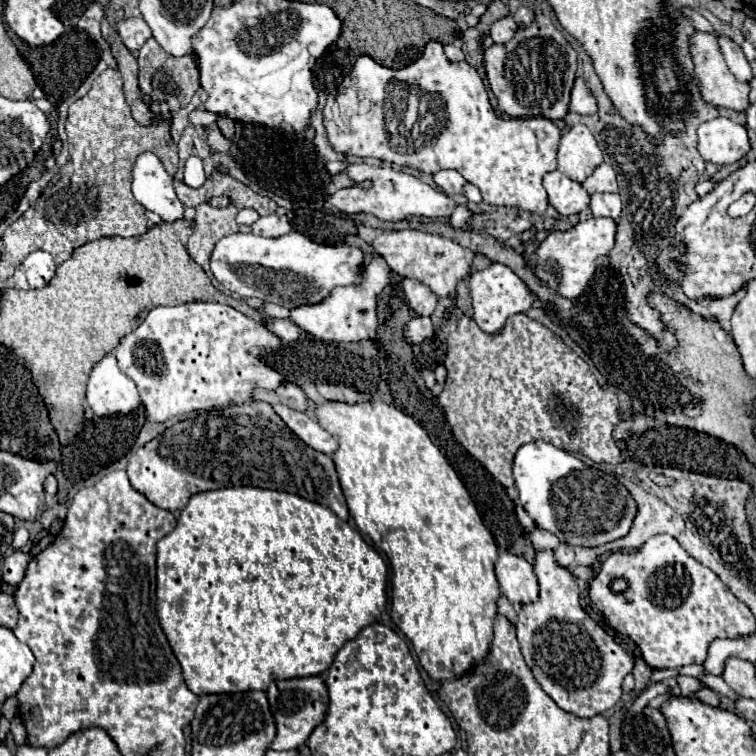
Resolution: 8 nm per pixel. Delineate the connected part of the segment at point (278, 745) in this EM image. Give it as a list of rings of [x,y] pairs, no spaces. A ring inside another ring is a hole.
[[[304,676],[304,678],[290,678],[290,680],[274,680],[268,686],[268,700],[270,710],[276,718],[276,738],[270,744],[272,750],[294,750],[300,748],[312,730],[326,718],[328,712],[328,688],[324,686],[322,676]]]

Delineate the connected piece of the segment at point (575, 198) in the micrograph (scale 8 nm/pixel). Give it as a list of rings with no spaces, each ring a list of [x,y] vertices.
[[[560,170],[548,172],[544,176],[544,188],[548,192],[548,202],[558,210],[558,214],[562,216],[570,216],[570,214],[578,214],[582,210],[588,208],[590,204],[590,196],[588,192],[582,188],[582,184],[570,180],[566,174],[562,174]]]

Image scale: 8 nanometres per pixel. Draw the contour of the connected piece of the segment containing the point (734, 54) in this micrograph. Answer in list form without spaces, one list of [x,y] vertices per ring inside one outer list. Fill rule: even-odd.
[[[718,34],[718,46],[720,46],[720,52],[724,54],[724,60],[730,68],[730,72],[742,80],[742,82],[750,82],[752,80],[752,72],[750,72],[750,62],[746,60],[742,48],[732,42],[728,36],[724,34]]]

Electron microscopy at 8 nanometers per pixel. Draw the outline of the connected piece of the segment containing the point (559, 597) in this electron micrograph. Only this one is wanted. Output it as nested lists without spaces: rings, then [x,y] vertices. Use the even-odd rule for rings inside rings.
[[[550,550],[536,554],[534,572],[540,584],[540,600],[528,606],[528,612],[518,614],[516,634],[520,642],[522,656],[530,666],[536,682],[542,690],[566,712],[572,712],[580,718],[592,718],[596,714],[604,714],[622,698],[622,680],[634,668],[634,658],[628,656],[612,636],[606,634],[580,606],[580,588],[572,578],[570,570],[556,564],[554,554]]]

